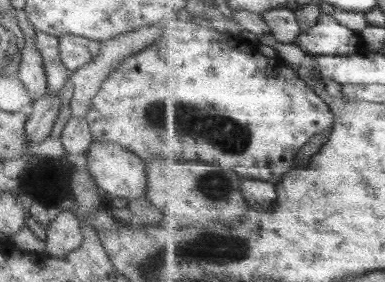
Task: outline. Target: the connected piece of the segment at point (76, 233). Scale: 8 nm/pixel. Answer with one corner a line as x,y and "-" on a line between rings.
73,210
61,211
56,219
49,223
46,234
45,254
50,257
66,257
78,249
83,242
80,220

